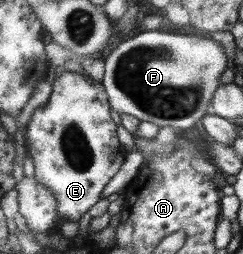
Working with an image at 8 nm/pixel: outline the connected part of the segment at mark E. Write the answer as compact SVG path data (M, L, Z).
M66 71L55 78L49 101L35 109L28 122L24 139L27 152L33 157L34 178L53 193L57 215L63 221L79 222L95 202L102 199L103 188L119 171L126 157L127 151L117 138L118 126L111 119L109 111L111 107L102 83L79 72Z

